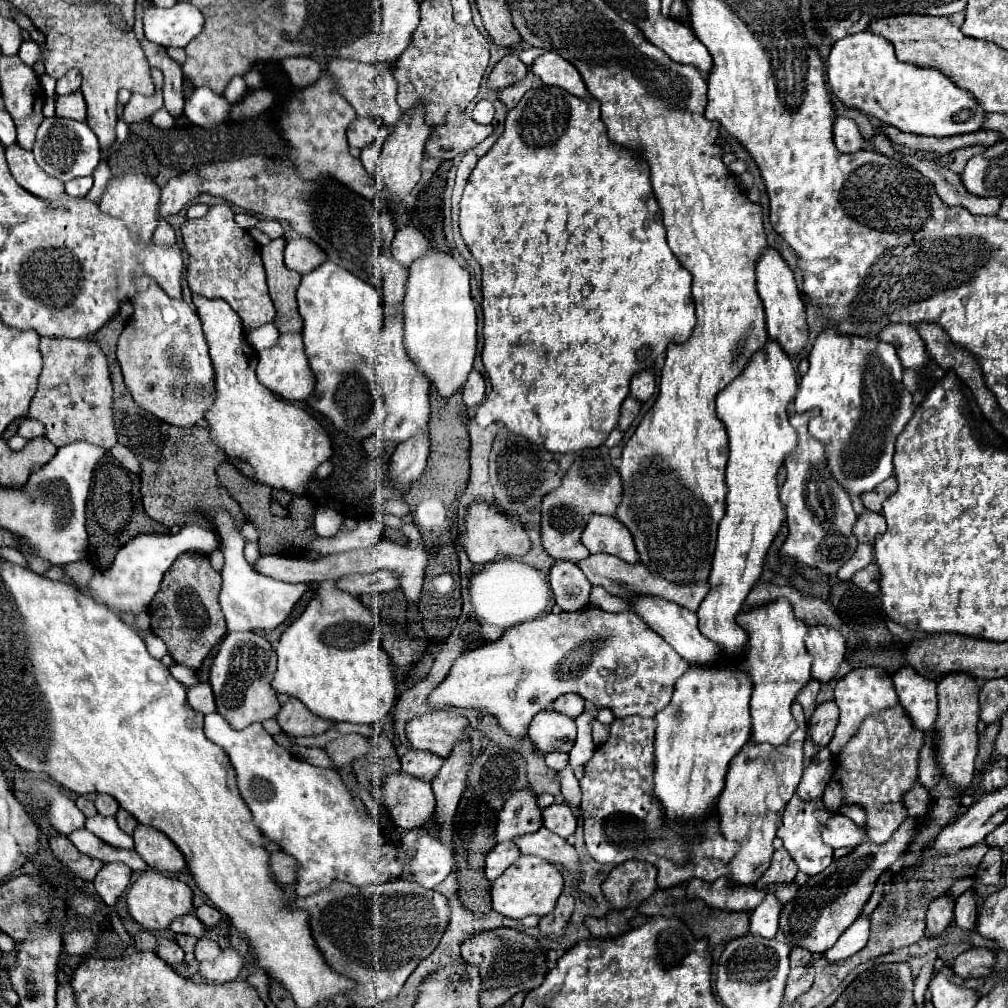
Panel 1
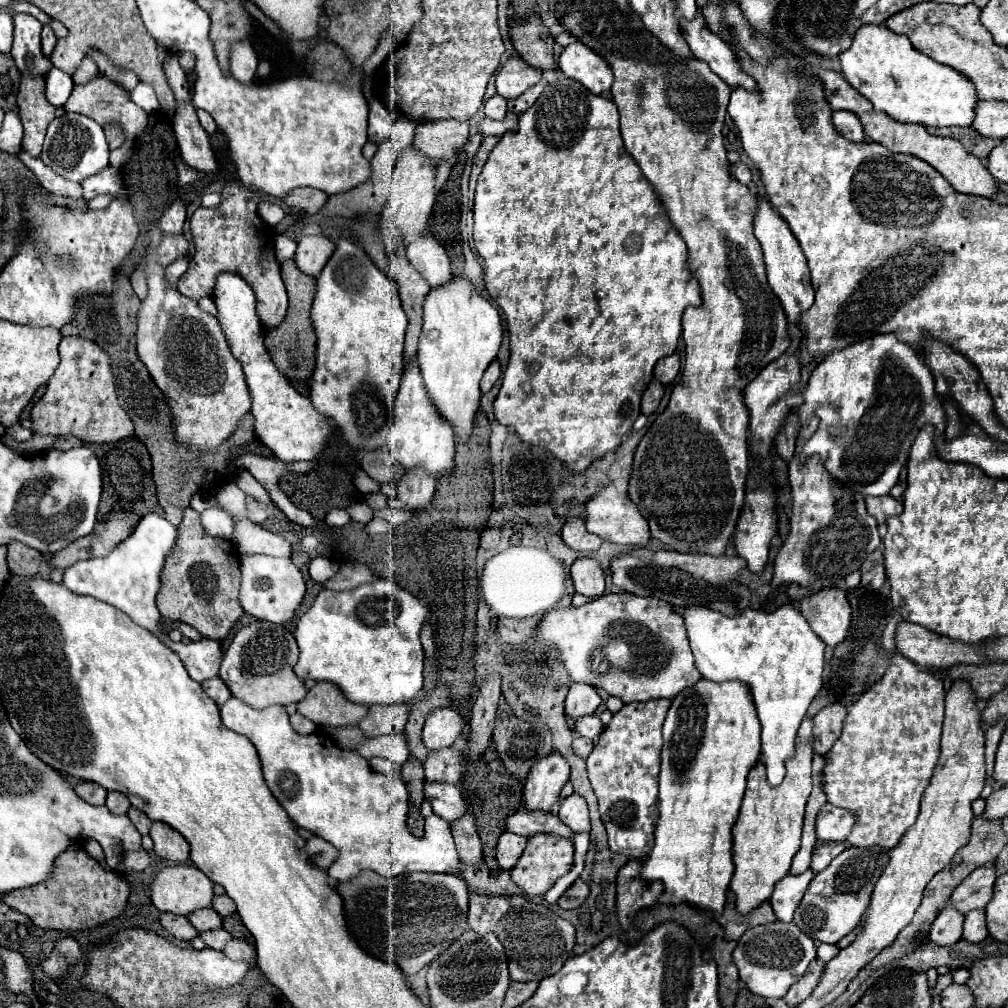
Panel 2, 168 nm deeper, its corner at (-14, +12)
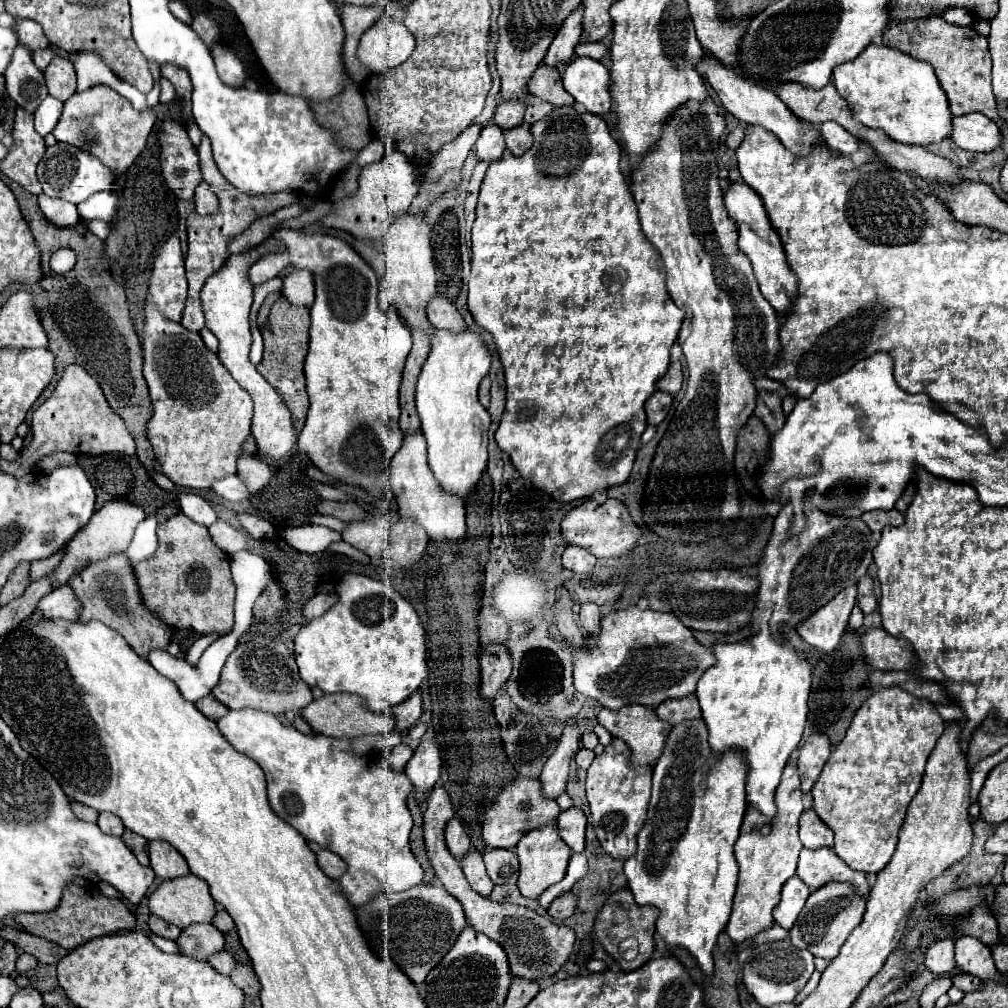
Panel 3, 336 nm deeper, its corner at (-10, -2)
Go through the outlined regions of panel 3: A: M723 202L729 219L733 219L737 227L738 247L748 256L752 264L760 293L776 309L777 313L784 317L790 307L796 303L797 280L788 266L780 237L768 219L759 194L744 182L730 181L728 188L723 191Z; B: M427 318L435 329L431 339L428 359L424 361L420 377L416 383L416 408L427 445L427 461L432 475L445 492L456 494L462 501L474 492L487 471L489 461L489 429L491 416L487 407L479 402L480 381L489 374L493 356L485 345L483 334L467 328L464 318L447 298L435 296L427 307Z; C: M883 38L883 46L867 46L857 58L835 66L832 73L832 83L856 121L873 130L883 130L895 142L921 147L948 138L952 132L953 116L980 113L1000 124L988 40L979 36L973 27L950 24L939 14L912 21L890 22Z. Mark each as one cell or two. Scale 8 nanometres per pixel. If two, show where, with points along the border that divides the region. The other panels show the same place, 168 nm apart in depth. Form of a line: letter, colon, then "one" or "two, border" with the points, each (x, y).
A: one
B: two, border (468, 328), (460, 333), (435, 329)
C: two, border (883, 45), (927, 62), (945, 93), (948, 110), (953, 115)

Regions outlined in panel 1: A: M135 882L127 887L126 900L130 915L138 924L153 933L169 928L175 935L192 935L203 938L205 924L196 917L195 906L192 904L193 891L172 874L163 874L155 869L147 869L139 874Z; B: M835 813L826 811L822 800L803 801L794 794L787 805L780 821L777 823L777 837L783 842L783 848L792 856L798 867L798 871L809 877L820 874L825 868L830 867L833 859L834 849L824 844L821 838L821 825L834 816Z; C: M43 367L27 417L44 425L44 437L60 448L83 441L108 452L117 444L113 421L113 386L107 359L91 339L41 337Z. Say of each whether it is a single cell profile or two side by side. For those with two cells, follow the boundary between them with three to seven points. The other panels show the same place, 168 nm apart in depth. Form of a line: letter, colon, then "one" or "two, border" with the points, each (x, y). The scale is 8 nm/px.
A: two, border (194, 913), (180, 915), (169, 927)
B: one
C: one

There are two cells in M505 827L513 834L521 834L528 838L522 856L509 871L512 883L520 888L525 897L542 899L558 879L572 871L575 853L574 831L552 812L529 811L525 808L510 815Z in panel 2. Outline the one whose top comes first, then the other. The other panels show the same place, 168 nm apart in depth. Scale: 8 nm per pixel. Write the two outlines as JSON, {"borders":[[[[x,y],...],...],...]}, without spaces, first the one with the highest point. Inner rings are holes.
{"borders":[[[[520,809],[509,816],[505,825],[507,831],[513,834],[521,834],[526,838],[536,836],[536,834],[552,834],[559,838],[573,841],[574,831],[566,826],[559,817],[552,812],[529,811]]],[[[552,834],[531,836],[516,866],[509,871],[512,883],[520,888],[525,897],[533,900],[542,899],[558,879],[572,871],[574,853],[573,841],[566,838],[559,838]]]]}

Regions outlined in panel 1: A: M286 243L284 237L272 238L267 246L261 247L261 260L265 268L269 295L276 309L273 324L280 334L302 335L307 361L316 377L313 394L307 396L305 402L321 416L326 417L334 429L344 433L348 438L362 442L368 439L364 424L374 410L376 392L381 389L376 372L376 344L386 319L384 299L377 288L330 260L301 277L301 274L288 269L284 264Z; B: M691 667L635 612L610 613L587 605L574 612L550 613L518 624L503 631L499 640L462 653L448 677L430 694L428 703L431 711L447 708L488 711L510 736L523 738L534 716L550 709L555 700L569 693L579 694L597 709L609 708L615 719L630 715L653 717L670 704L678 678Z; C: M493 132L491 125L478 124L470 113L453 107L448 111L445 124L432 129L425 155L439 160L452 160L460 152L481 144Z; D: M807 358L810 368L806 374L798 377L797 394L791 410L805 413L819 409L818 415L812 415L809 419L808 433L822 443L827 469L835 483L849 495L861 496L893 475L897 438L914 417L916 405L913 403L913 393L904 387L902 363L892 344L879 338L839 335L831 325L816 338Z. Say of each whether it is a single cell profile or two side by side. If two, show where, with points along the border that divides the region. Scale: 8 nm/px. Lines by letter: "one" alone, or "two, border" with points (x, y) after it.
A: two, border (301, 277), (296, 288), (296, 304), (302, 322), (301, 332)
B: one
C: one
D: one

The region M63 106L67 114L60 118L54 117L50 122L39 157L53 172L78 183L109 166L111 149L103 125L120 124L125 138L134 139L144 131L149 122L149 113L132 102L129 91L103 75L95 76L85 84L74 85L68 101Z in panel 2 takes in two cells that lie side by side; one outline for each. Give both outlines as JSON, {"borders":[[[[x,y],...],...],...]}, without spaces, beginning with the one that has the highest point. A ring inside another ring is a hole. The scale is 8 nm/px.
{"borders":[[[[103,75],[95,76],[85,84],[74,85],[68,101],[63,106],[66,113],[83,114],[96,120],[96,123],[100,125],[120,124],[120,127],[124,129],[126,139],[138,137],[149,122],[149,113],[132,102],[129,98],[129,91]]],[[[67,113],[60,118],[54,117],[50,122],[39,157],[53,172],[81,183],[88,176],[96,175],[109,166],[110,151],[103,125],[83,114]]]]}

